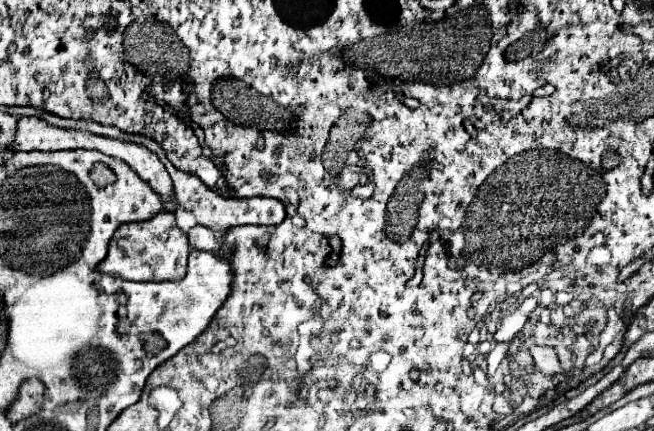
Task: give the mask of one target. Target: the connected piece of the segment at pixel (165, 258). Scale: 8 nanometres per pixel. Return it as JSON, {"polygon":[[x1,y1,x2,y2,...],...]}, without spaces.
{"polygon":[[159,212,155,218,145,222,131,222,117,228,109,242,109,252,105,262,99,264,99,272,121,276,127,280,153,280,153,282,173,282,187,274,187,258,191,246,187,234,177,226,173,212]]}

